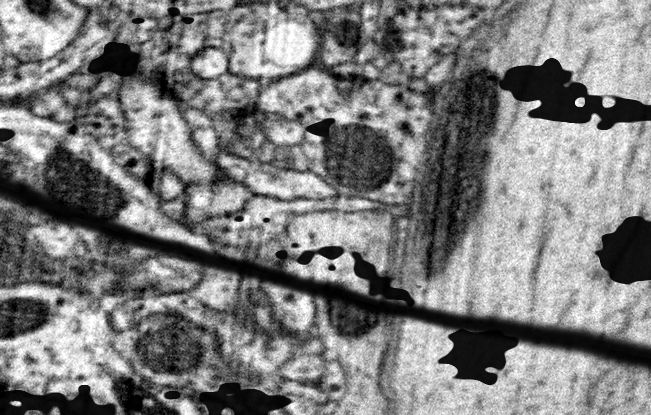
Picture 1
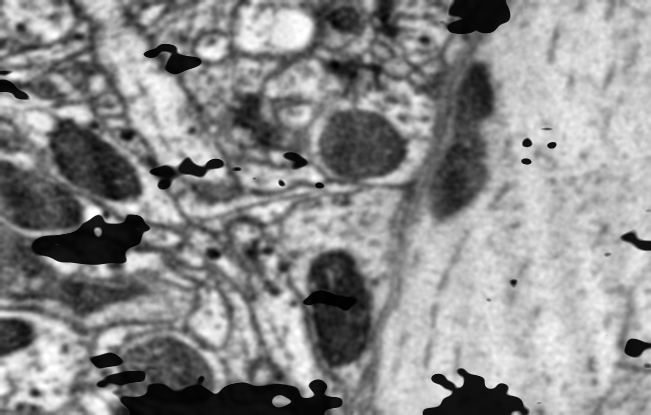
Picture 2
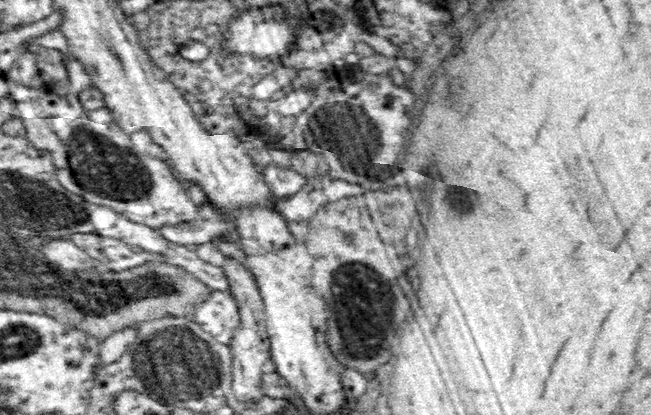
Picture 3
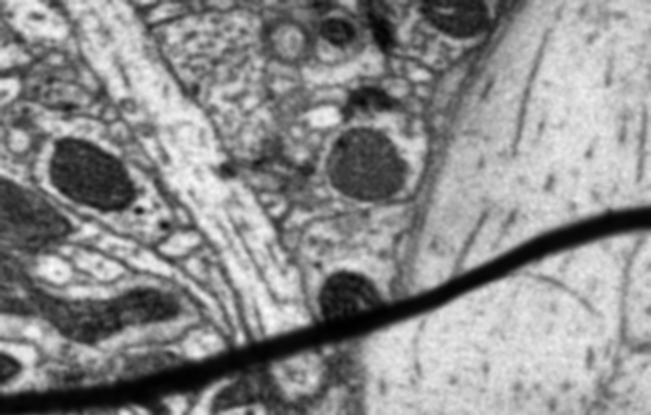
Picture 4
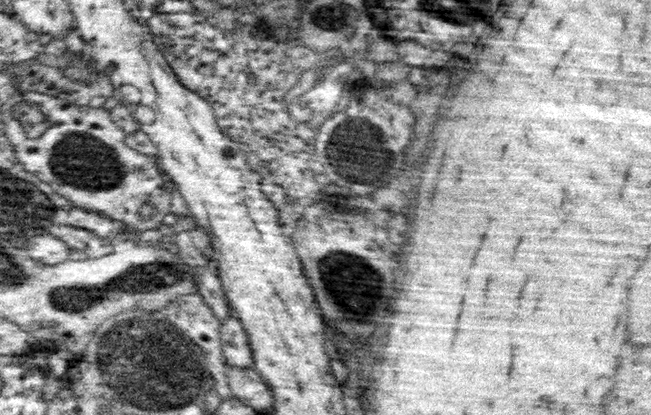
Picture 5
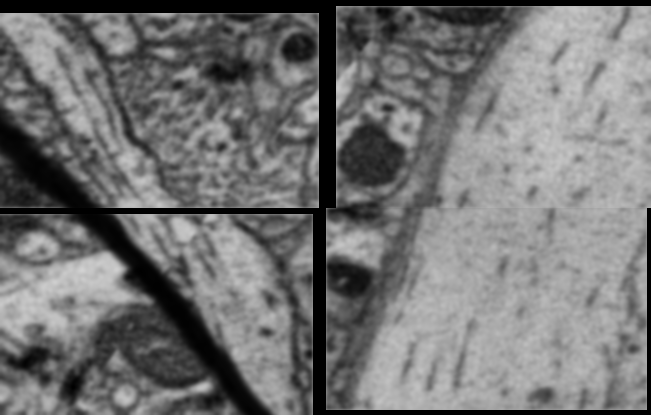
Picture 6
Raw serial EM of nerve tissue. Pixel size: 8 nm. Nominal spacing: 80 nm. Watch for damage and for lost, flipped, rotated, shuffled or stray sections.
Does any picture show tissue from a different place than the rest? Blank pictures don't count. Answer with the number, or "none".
none

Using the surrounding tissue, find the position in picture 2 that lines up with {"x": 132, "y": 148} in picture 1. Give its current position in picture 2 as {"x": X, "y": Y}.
{"x": 137, "y": 131}

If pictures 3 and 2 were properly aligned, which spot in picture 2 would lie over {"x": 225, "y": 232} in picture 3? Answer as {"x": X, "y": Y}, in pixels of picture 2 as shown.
{"x": 205, "y": 234}

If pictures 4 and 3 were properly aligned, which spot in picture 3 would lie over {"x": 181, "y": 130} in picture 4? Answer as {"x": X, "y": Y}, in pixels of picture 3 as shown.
{"x": 163, "y": 115}

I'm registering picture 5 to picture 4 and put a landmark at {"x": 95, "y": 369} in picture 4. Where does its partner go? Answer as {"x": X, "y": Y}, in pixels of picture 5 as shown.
{"x": 81, "y": 338}

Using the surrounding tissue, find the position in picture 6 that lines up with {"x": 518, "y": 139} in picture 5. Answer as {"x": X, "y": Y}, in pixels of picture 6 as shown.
{"x": 525, "y": 142}

